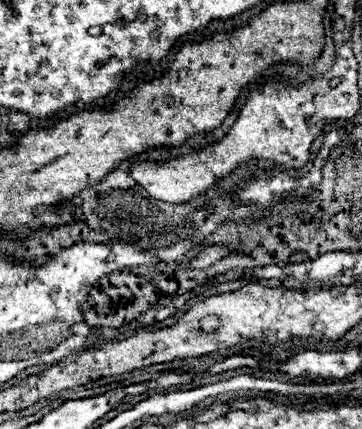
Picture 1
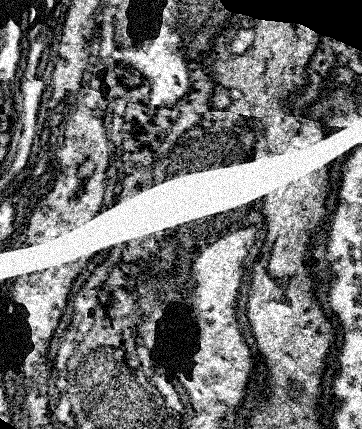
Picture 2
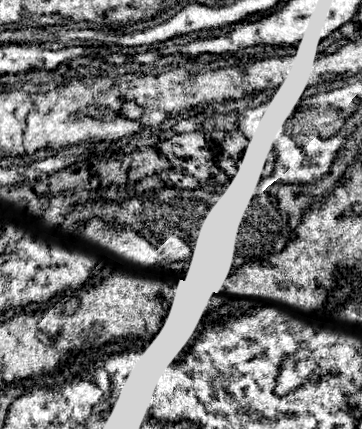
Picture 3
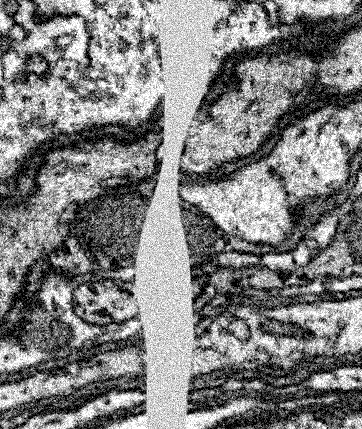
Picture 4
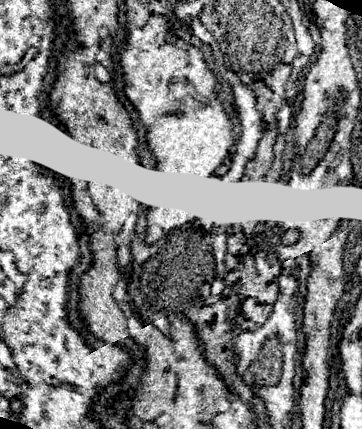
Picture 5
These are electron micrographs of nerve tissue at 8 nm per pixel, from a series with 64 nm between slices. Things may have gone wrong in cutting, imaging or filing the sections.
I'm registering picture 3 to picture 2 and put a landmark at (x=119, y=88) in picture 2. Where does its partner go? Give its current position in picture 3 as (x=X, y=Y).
(x=236, y=150)

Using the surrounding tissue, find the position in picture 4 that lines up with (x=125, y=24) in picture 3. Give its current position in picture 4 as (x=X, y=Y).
(x=256, y=413)

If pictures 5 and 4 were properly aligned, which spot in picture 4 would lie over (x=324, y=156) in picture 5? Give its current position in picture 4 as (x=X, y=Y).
(x=296, y=341)

